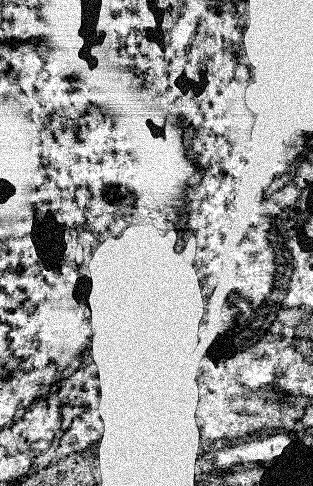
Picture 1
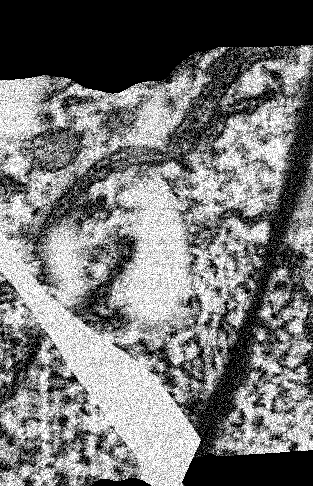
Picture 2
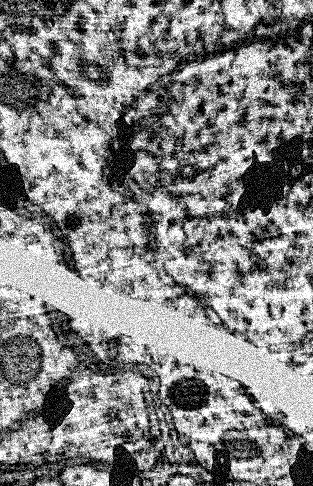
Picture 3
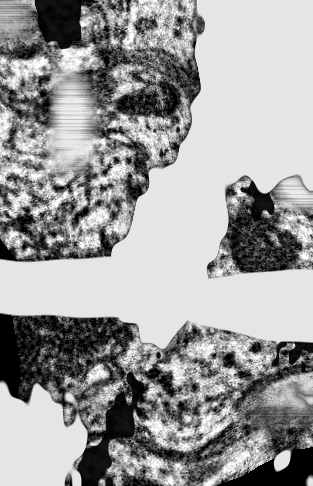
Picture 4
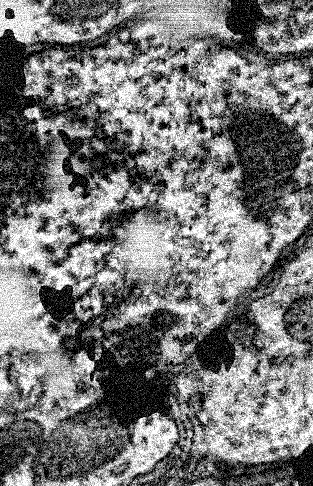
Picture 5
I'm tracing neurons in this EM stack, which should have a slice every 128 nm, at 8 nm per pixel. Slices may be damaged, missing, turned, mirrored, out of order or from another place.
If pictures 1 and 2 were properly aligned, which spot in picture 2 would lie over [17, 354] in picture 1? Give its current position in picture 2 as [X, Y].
[30, 429]

